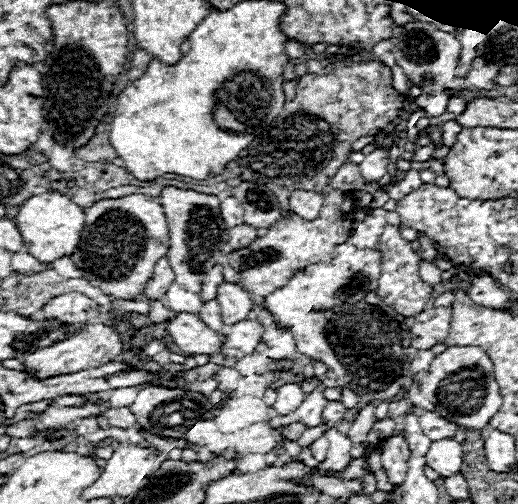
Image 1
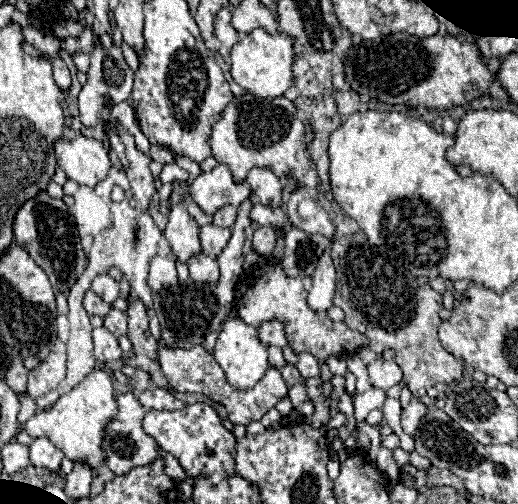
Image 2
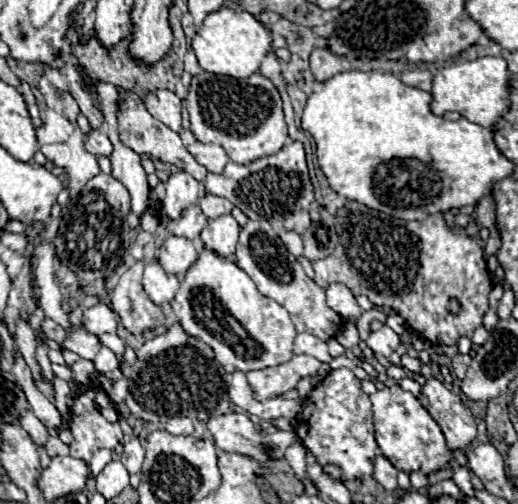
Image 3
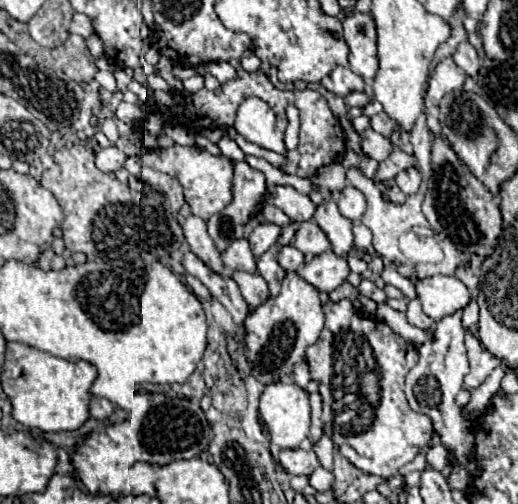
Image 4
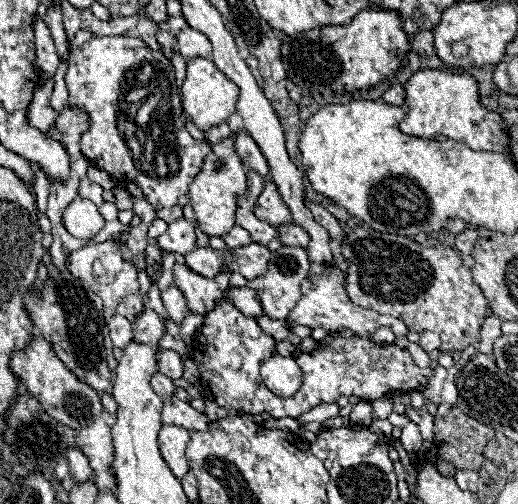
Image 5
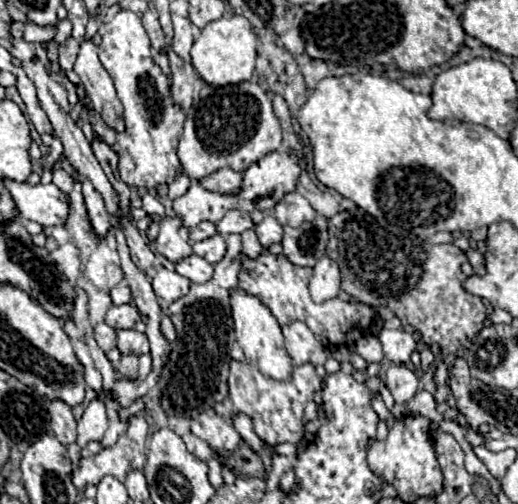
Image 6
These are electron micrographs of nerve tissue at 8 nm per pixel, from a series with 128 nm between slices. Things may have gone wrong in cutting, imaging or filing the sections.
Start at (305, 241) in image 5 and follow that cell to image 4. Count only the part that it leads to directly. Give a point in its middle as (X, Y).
(237, 255)

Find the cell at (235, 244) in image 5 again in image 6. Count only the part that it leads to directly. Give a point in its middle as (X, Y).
(205, 230)

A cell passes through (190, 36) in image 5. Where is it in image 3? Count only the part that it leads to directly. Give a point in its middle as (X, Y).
(202, 0)

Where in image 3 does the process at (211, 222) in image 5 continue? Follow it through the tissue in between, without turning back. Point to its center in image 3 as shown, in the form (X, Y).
(244, 118)

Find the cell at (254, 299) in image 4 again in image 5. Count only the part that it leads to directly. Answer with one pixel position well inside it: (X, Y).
(270, 207)

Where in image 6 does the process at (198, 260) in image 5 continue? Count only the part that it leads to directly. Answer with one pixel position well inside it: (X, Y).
(212, 249)

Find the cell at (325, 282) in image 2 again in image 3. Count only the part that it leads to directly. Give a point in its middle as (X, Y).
(340, 299)

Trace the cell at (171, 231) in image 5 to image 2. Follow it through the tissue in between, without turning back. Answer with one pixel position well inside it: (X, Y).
(211, 191)

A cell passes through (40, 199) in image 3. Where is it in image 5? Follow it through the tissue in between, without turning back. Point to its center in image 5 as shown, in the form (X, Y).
(82, 219)

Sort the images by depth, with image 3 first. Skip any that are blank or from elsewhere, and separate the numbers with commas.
3, 1, 6, 2, 4, 5

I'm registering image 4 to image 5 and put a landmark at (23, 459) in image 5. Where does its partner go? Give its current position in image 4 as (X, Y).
(517, 59)

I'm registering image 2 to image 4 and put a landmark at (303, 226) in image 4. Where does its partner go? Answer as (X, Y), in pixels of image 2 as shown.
(216, 257)

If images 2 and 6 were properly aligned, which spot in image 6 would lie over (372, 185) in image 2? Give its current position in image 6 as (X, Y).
(353, 158)

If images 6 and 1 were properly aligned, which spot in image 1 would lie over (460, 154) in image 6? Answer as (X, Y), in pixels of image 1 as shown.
(214, 55)

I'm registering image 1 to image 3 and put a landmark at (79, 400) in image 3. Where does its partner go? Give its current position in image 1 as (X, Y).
(353, 458)

